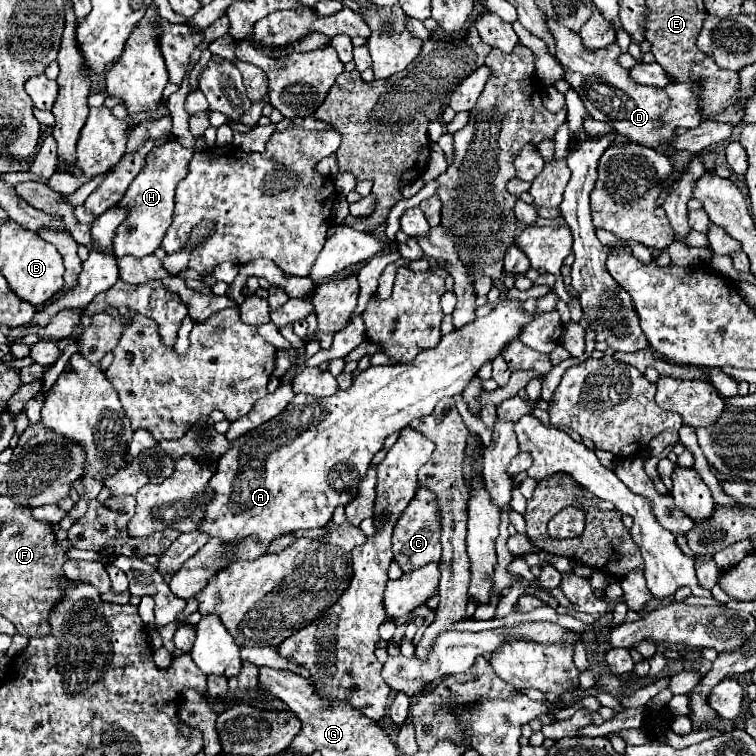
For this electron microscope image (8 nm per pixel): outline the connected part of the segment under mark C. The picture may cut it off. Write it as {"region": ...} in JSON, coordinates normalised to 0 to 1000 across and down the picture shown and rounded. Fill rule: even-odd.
{"region":[[[554,646],[536,677],[528,683],[522,698],[520,698],[520,741],[530,749],[533,757],[554,754],[570,743],[581,743],[583,738],[583,717],[581,717],[581,701],[578,701],[578,683],[573,669],[573,653],[567,648]]]}

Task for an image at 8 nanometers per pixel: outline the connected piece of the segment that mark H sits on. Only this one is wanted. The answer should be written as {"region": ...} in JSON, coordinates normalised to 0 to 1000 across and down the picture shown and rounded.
{"region":[[[224,185],[221,193],[210,193],[202,198],[202,204],[197,204],[189,225],[173,241],[173,246],[168,249],[168,254],[160,265],[160,270],[171,272],[173,280],[171,280],[171,288],[155,302],[155,312],[149,317],[155,344],[160,344],[165,339],[189,341],[194,336],[202,336],[213,325],[213,317],[216,317],[218,304],[224,302],[226,286],[229,286],[231,249],[234,249],[234,241],[239,235],[245,235],[253,206],[255,206],[255,201],[242,196],[234,185]]]}

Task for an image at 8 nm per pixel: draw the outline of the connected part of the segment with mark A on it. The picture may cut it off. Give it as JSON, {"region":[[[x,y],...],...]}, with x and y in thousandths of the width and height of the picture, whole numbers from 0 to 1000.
{"region":[[[726,384],[721,392],[710,394],[710,410],[700,415],[692,410],[692,397],[668,394],[644,418],[628,421],[607,437],[589,442],[575,460],[557,463],[549,476],[520,484],[491,484],[475,492],[467,500],[467,508],[459,516],[448,516],[440,526],[390,521],[388,532],[382,532],[372,548],[306,585],[306,593],[287,614],[284,630],[276,635],[274,648],[282,653],[282,659],[271,669],[271,685],[263,690],[261,701],[276,706],[276,712],[313,720],[335,709],[343,717],[358,717],[366,709],[393,704],[398,698],[430,696],[446,669],[456,669],[472,656],[475,638],[483,632],[491,606],[504,595],[507,582],[515,574],[528,571],[549,553],[570,548],[583,526],[610,521],[642,479],[652,479],[668,463],[668,458],[687,447],[694,429],[700,429],[705,421],[734,413],[739,397],[742,394],[737,386]]]}

